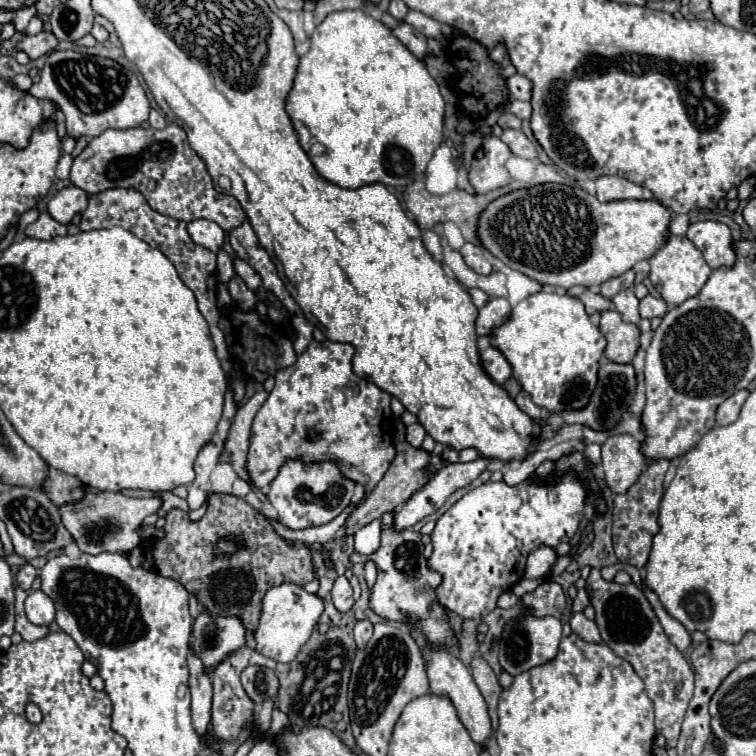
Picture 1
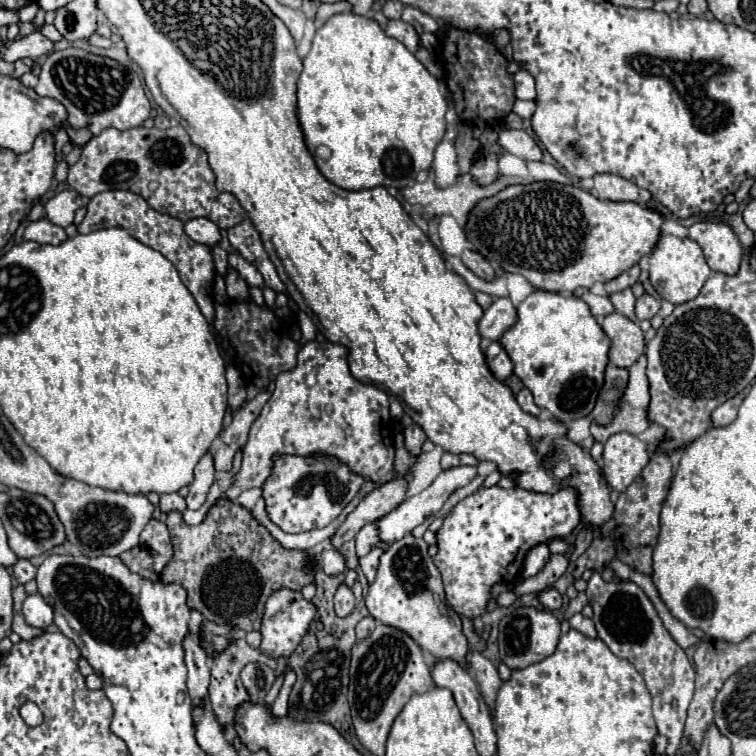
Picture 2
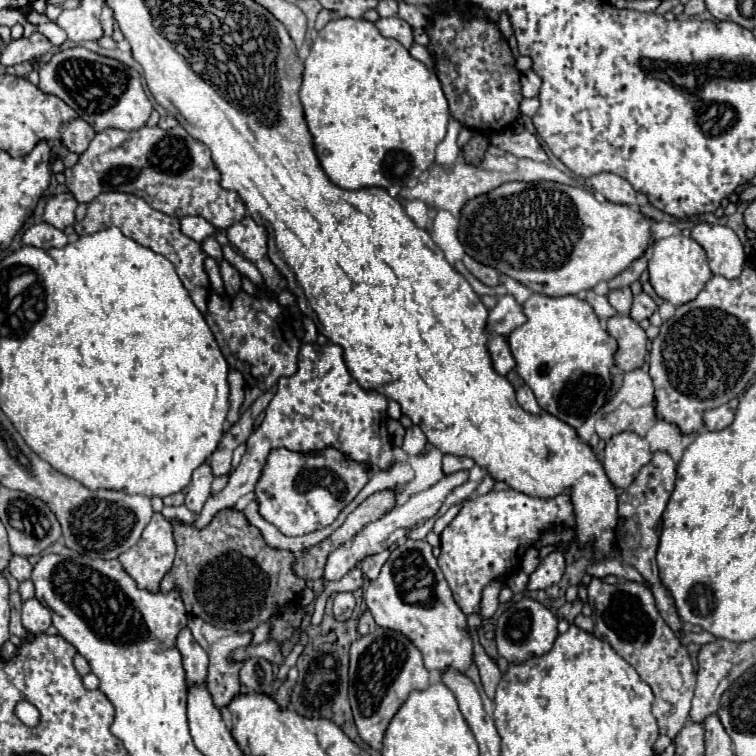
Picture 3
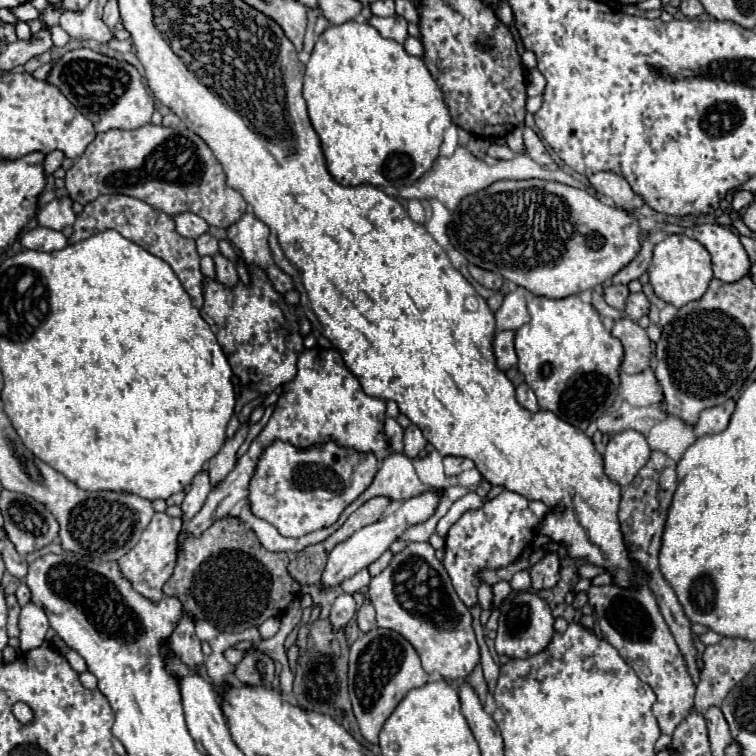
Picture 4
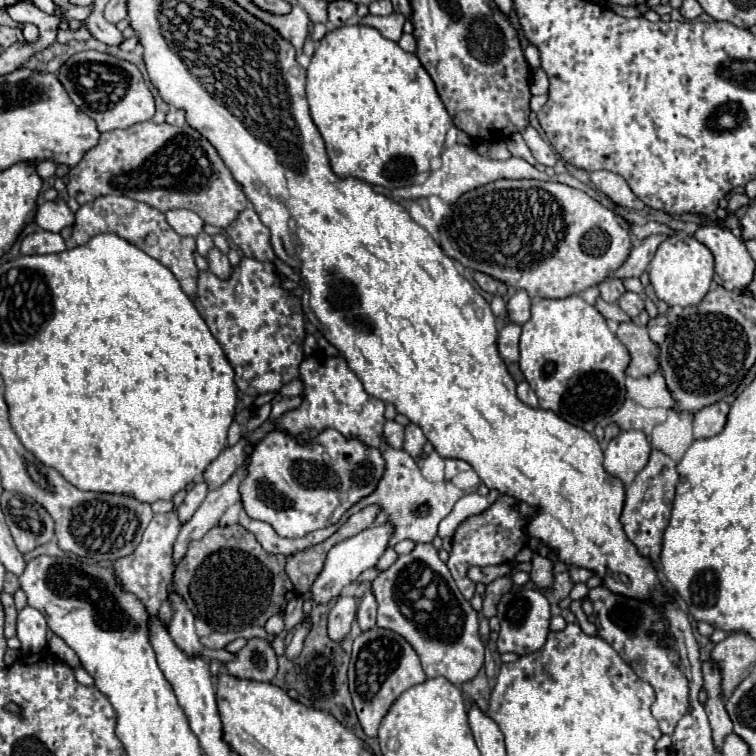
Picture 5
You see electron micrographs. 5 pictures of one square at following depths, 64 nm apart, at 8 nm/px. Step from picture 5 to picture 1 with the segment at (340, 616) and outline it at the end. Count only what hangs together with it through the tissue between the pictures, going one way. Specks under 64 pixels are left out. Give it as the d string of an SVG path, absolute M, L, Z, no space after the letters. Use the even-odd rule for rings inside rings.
M338 576L334 582L334 590L332 590L332 602L336 606L338 612L348 612L354 606L354 598L352 598L352 586L344 576Z

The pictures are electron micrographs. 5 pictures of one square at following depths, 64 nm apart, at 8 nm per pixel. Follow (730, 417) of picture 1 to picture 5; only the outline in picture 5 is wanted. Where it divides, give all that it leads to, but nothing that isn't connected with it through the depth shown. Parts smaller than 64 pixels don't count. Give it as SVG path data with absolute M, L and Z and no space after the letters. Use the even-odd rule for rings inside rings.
M716 402L698 410L694 414L694 438L700 440L716 436L726 424L726 414L728 414L726 402Z

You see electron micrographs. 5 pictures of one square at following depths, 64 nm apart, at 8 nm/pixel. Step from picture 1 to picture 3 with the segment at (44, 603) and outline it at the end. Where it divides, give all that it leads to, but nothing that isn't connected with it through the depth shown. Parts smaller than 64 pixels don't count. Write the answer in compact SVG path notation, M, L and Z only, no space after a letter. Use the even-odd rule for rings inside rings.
M32 598L32 600L24 602L24 606L22 606L22 624L28 632L26 640L34 640L36 636L44 634L48 630L48 626L52 624L50 610L44 604L40 604L36 598Z

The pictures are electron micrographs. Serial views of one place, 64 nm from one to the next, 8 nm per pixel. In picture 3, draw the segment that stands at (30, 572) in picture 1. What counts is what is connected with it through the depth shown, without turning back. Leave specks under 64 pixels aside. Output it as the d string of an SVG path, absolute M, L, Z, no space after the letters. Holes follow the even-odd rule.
M12 554L10 564L8 564L8 570L10 570L10 574L12 574L18 582L24 582L24 580L28 580L28 578L30 578L32 566L30 566L30 562L28 562L26 558Z

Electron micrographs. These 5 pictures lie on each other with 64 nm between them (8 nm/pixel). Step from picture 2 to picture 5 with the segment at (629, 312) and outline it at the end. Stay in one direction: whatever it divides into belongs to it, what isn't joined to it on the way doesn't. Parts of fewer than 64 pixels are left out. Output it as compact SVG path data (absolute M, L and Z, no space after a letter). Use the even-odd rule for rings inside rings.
M608 276L606 280L602 280L602 282L598 284L598 288L600 288L600 296L602 296L606 302L616 302L616 298L626 290L626 288L622 286L622 280L618 280L616 276Z

